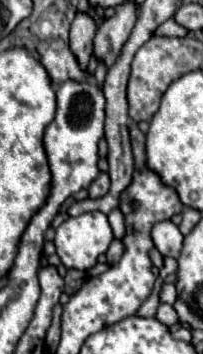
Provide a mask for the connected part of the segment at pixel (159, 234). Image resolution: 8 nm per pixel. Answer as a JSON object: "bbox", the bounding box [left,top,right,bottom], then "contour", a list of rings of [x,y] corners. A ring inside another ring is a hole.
{"bbox":[151,220,183,258],"contour":[[[165,220],[165,222],[155,224],[155,228],[151,230],[151,234],[153,234],[155,248],[163,256],[179,258],[181,248],[183,248],[183,234],[181,234],[181,230],[171,220]]]}

